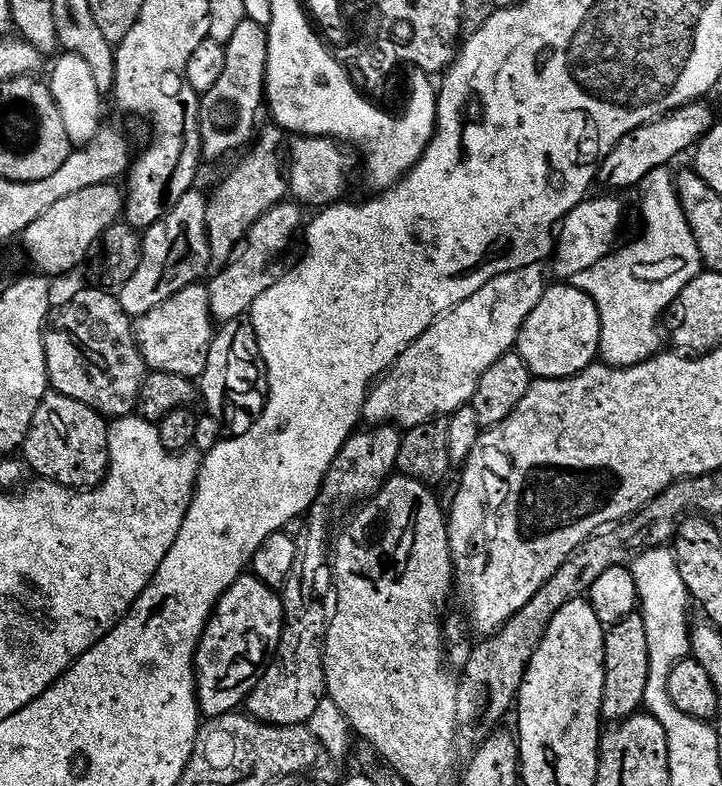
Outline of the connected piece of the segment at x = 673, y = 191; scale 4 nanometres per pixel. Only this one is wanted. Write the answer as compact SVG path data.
M669 165L660 166L653 169L646 175L643 179L640 190L643 191L642 194L642 236L630 240L624 248L628 251L628 256L630 252L638 252L636 254L636 263L643 265L648 268L648 274L646 278L652 280L663 281L671 277L674 272L673 269L668 268L658 268L674 259L682 260L684 262L690 260L692 262L699 261L699 251L697 242L693 236L691 226L688 222L687 213L684 209L682 201L678 197L677 181L675 171L672 170Z

